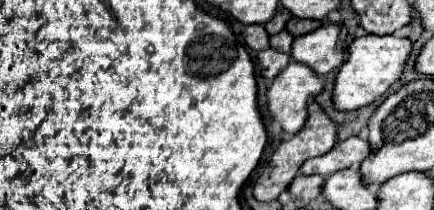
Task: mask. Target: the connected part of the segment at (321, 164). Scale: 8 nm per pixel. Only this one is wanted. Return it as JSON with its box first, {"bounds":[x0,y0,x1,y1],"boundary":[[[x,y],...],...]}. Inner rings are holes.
{"bounds":[299,137,369,177],"boundary":[[[349,137],[345,141],[337,141],[335,149],[331,149],[329,153],[305,161],[299,169],[299,173],[303,173],[303,175],[315,175],[317,173],[317,175],[329,177],[335,171],[349,169],[349,167],[361,163],[367,155],[369,155],[367,141],[363,141],[359,137]]]}

